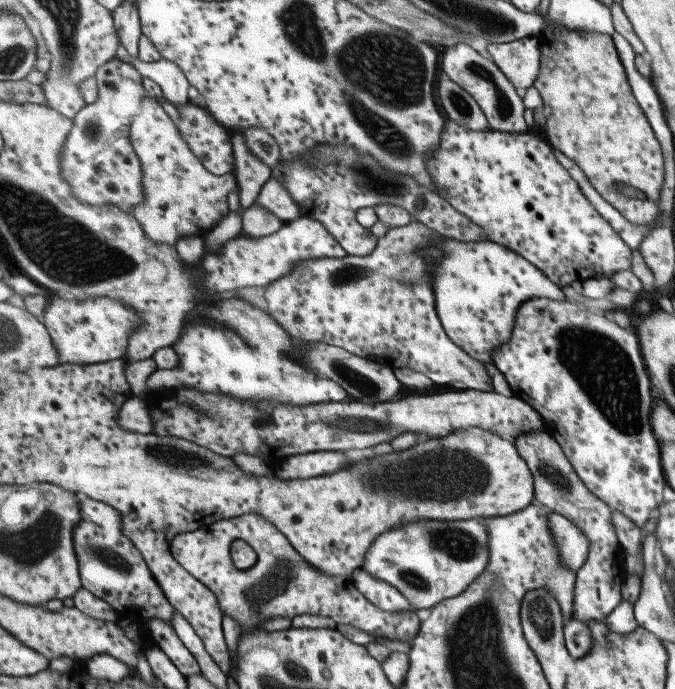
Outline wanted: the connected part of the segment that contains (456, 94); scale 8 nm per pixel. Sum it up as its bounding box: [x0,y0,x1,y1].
[438,70,489,131]

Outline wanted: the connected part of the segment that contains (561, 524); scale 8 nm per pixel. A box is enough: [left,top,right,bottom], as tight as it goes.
[550,513,590,574]

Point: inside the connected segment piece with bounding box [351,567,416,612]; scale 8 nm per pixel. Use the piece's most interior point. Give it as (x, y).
(386, 596)

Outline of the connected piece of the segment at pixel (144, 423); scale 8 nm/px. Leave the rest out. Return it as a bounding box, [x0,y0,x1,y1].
[118,396,153,435]

